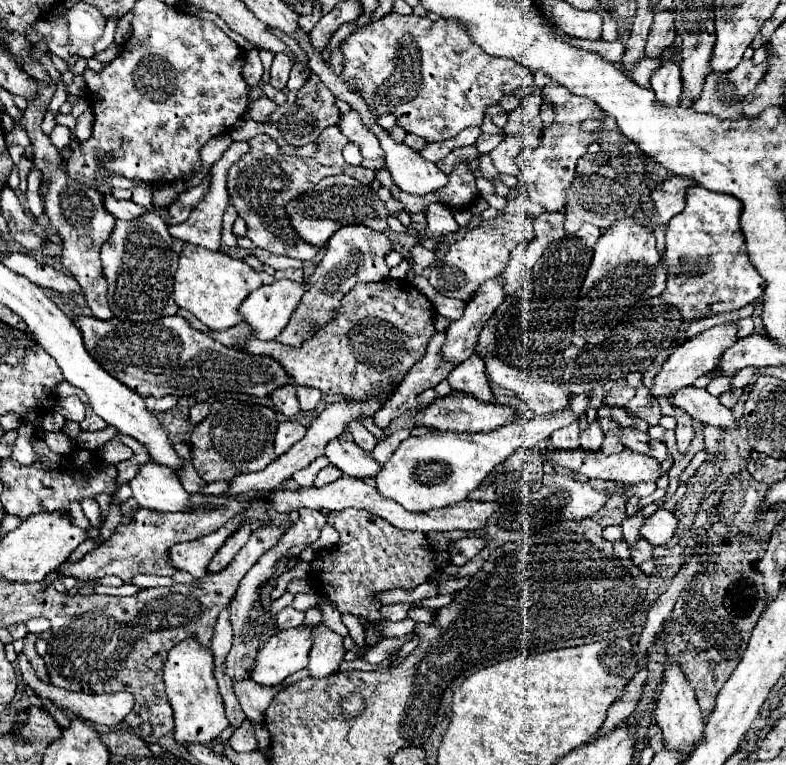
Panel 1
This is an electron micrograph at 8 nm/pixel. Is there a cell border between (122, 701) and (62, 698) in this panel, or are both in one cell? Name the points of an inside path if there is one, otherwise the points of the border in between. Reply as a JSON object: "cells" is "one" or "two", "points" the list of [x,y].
{"cells":"one","points":[[92,705]]}

